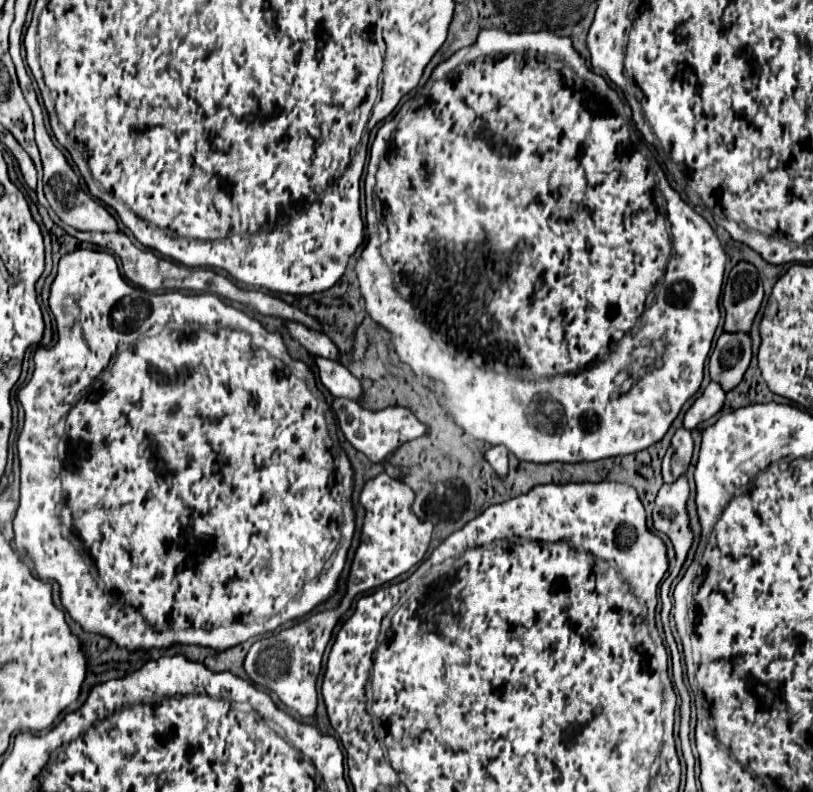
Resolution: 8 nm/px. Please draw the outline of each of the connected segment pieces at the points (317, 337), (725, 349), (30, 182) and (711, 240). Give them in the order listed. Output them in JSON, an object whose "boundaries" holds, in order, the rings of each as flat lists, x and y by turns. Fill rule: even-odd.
{"boundaries":[[[287,322,287,330,293,338,297,338,311,354,315,356,321,356,321,358,327,358,327,360,335,360,339,362,341,360,341,352,339,348,321,332,313,332,309,328,305,328,303,324,299,322]],[[723,332,709,358,709,374,729,392,743,380,751,364,751,356,749,332]],[[9,132,3,136,3,144,5,144,5,146,9,148,9,152,17,158,19,168,21,168,21,174,23,174,23,178,25,178,25,184,27,184,31,190,35,190,35,188,37,188,37,170,35,170,33,160,27,156,27,152,19,146,19,142,17,142]],[[489,28,479,34,475,44,461,48,433,70,431,78,421,88,421,98,419,92,411,96,399,108,395,118,387,120,379,128,371,148,371,158,375,160,369,162,365,176,365,182,375,182,373,206,369,206,367,212,369,240,355,264,367,314,389,332,391,346,399,360,419,378,429,378,439,386,439,390,435,390,437,402,467,434,493,446,503,444,519,460,575,464,641,452,657,444,667,434,683,404,703,382,705,360,721,320,719,298,727,252,711,224,669,184,665,184,665,180,659,180,657,172,649,172,649,162,641,152,641,140,637,136,639,134,631,120,631,108,625,98,611,88,603,76,595,76,589,70,585,58,573,48,571,38,563,38,553,32,507,32],[637,324,641,330,631,336,629,332],[627,346,649,348,657,366,657,394,649,408,645,404,619,400,623,390,615,384,615,376,621,368,625,368]]]}

